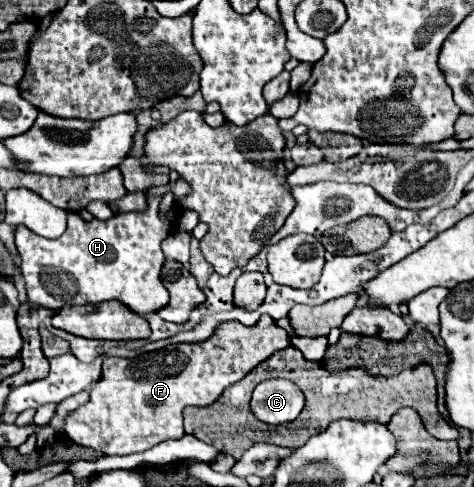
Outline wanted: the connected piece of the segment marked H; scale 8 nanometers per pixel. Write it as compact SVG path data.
M160 197L148 199L148 209L144 213L116 213L112 219L106 221L84 221L80 213L68 213L68 229L58 239L36 237L36 233L24 229L24 225L18 225L16 247L22 257L20 269L26 281L28 303L58 311L64 305L86 305L118 299L138 315L146 315L148 311L158 311L160 307L164 307L168 303L168 291L160 281L160 269L164 265L164 253L160 245L172 231L176 231L180 209L178 205L174 205L170 215L160 219L158 205Z

